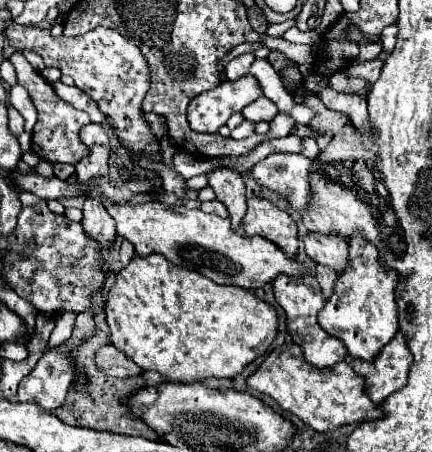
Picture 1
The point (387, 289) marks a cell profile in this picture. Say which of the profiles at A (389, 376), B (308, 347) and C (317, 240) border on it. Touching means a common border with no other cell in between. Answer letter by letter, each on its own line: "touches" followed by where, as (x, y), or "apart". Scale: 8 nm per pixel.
A: touches (384, 345)
B: touches (329, 333)
C: touches (348, 259)

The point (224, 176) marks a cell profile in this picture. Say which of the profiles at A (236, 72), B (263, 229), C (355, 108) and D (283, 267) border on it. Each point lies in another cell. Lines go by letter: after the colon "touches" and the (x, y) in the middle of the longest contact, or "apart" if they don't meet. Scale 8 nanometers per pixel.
A: apart
B: touches (244, 215)
C: apart
D: touches (231, 224)

